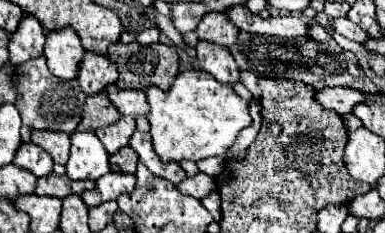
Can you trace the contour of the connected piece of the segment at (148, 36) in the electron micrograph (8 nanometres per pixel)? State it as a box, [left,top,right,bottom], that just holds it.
[136,28,160,45]

